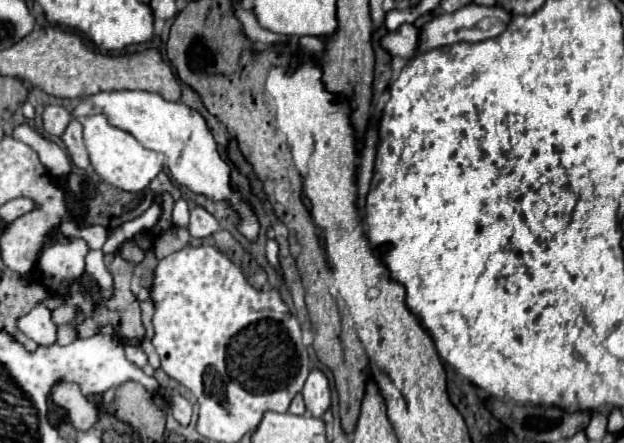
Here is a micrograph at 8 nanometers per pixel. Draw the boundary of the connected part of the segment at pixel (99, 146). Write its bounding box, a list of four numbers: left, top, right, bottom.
[83,114,165,192]

